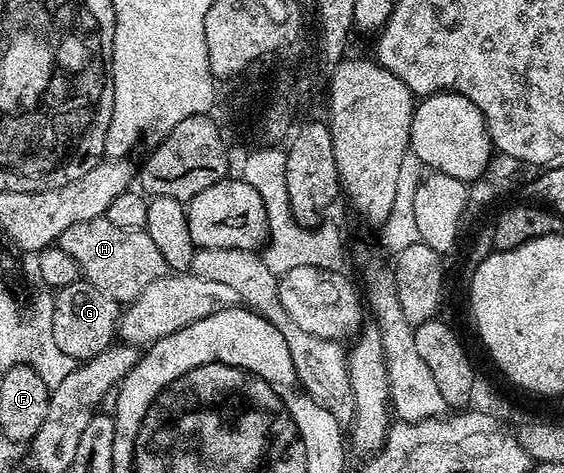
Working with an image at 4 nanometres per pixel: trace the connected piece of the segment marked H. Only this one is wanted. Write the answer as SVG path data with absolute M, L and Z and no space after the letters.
M105 216L68 226L68 230L58 236L56 246L64 250L64 254L76 258L76 266L84 279L96 286L96 290L104 290L104 294L119 306L128 305L149 283L168 272L164 255L160 254L159 247L152 242L147 231L120 230L120 226L112 226Z

